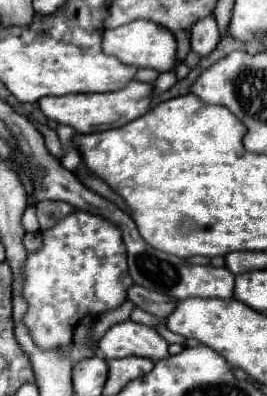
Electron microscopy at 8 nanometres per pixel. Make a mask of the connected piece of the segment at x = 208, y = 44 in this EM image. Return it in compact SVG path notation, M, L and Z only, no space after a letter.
M208 16L208 18L200 20L198 24L194 24L194 28L192 28L192 50L194 50L194 54L204 58L216 48L218 42L220 42L220 34L218 34L214 16Z

